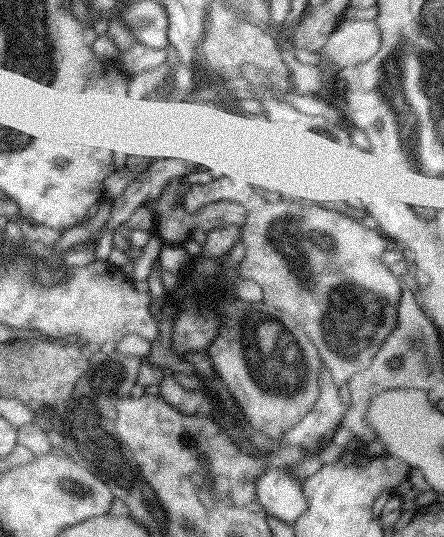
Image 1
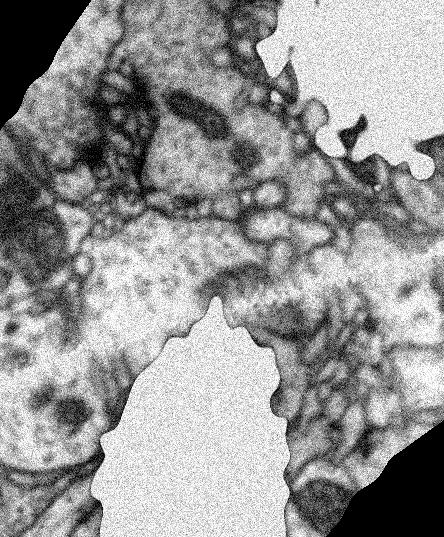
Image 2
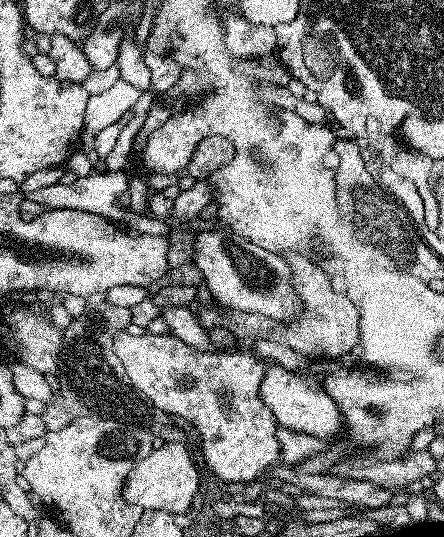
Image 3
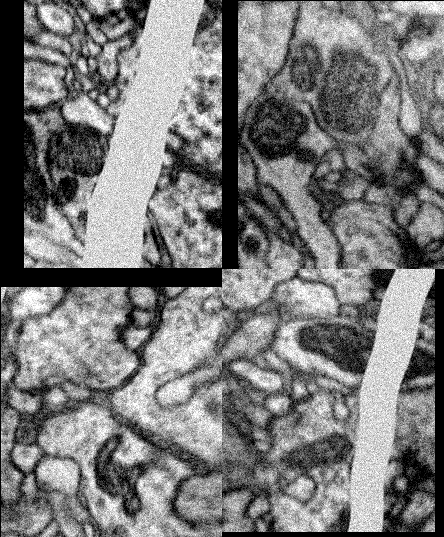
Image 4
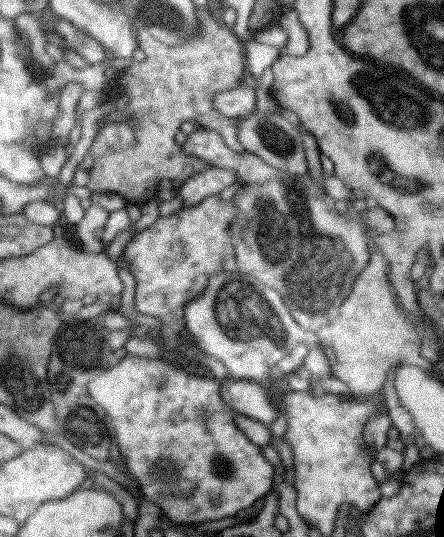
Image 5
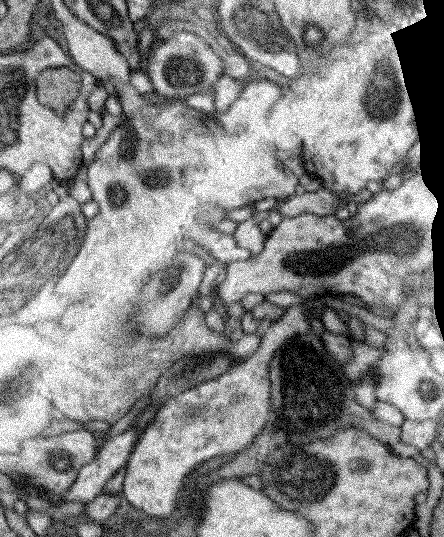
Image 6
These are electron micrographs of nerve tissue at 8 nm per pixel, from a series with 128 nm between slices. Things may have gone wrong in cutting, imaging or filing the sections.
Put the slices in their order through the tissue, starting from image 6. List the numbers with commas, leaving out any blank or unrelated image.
6, 3, 1, 5, 4, 2

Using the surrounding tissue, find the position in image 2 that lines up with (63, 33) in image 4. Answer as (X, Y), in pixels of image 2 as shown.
(117, 165)

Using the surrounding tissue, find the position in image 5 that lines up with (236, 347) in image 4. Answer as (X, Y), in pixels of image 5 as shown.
(63, 13)

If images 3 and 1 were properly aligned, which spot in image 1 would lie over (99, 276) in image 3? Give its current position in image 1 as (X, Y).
(118, 329)

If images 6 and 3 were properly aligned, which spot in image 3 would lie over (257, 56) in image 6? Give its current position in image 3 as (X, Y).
(142, 35)

